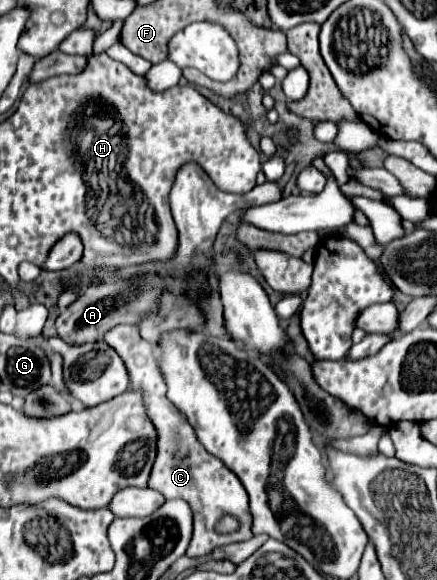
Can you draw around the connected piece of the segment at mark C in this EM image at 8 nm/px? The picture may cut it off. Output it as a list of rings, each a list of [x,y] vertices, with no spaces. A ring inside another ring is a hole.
[[[136,324],[114,326],[112,330],[106,332],[104,340],[122,356],[130,372],[130,380],[132,380],[130,388],[142,390],[146,400],[146,410],[150,412],[150,420],[154,420],[154,428],[158,428],[158,456],[156,456],[154,474],[150,474],[148,486],[162,492],[168,500],[184,498],[190,504],[190,508],[194,508],[194,536],[186,554],[204,556],[216,546],[248,540],[252,536],[250,532],[252,512],[250,512],[248,492],[240,482],[240,478],[232,470],[228,470],[222,460],[214,458],[210,452],[202,448],[186,416],[166,398],[166,384],[162,380],[160,368],[154,358],[156,356],[154,346],[140,336],[140,330],[136,328]],[[224,514],[232,514],[238,522],[242,522],[242,534],[216,534],[216,522]]]

